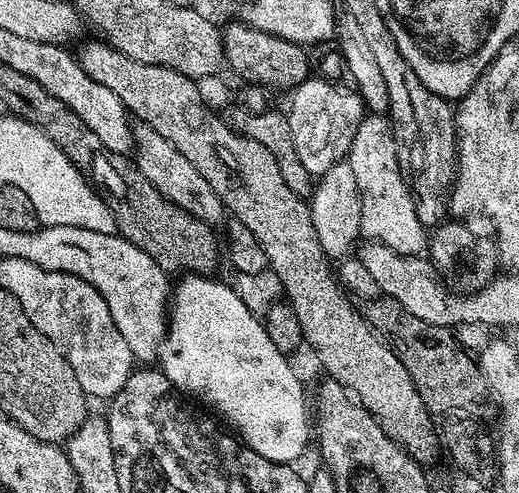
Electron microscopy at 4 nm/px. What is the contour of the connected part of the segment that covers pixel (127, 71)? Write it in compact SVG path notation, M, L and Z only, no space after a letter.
M105 40L81 43L82 51L77 51L78 62L84 72L96 84L104 88L112 88L116 96L126 106L127 111L137 118L139 123L151 126L160 136L164 136L178 149L187 160L212 184L212 192L220 196L223 207L233 217L244 224L244 228L252 231L252 236L260 240L260 248L264 248L269 269L276 272L284 291L285 301L296 312L296 320L300 320L302 341L307 347L314 349L318 362L327 370L329 377L350 391L351 395L367 410L367 412L384 428L384 432L406 454L413 456L419 464L427 464L440 454L440 434L436 429L435 419L430 409L420 400L420 392L416 392L416 384L412 384L412 376L408 376L408 368L400 364L396 352L388 348L388 344L379 334L366 323L361 309L342 289L331 259L320 246L320 239L312 224L309 201L303 195L292 192L280 172L280 164L276 164L276 156L264 148L256 140L247 138L231 130L221 113L216 112L202 99L198 91L199 83L193 78L184 76L172 68L164 68L156 64L140 64L124 52L110 45Z

